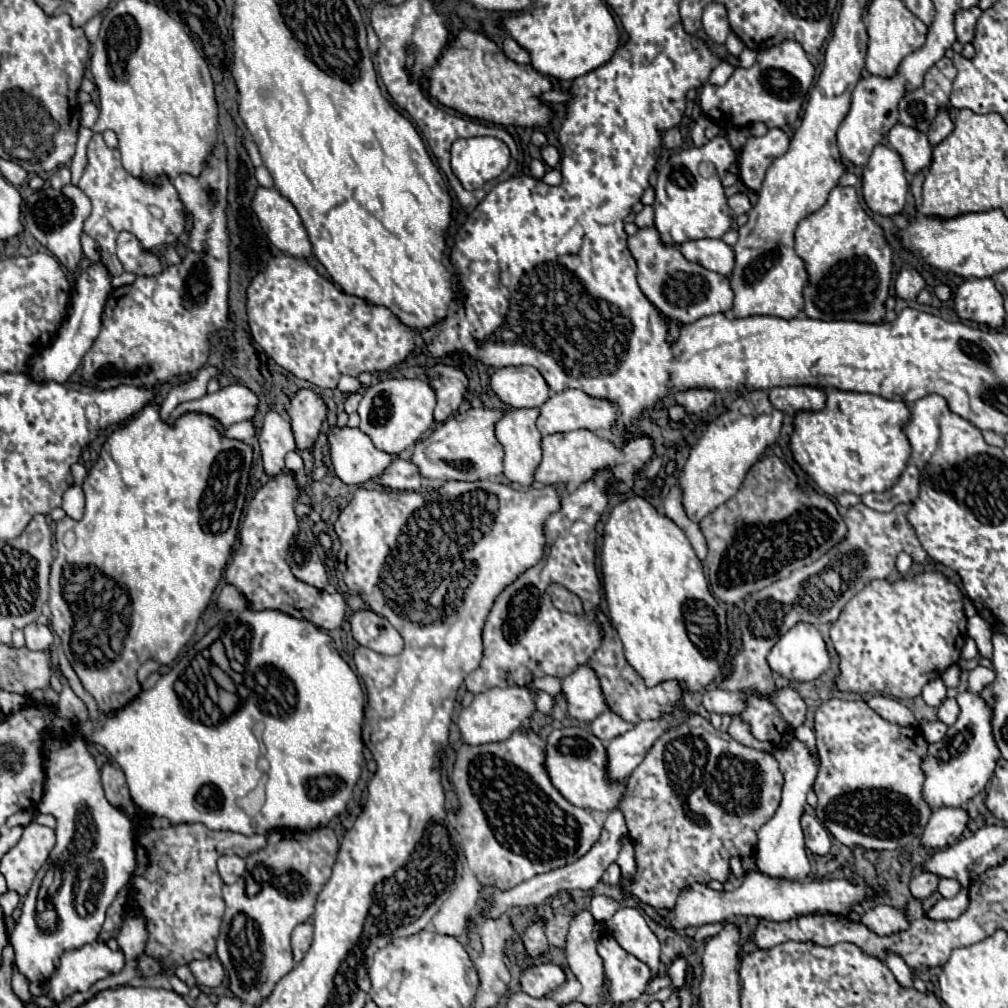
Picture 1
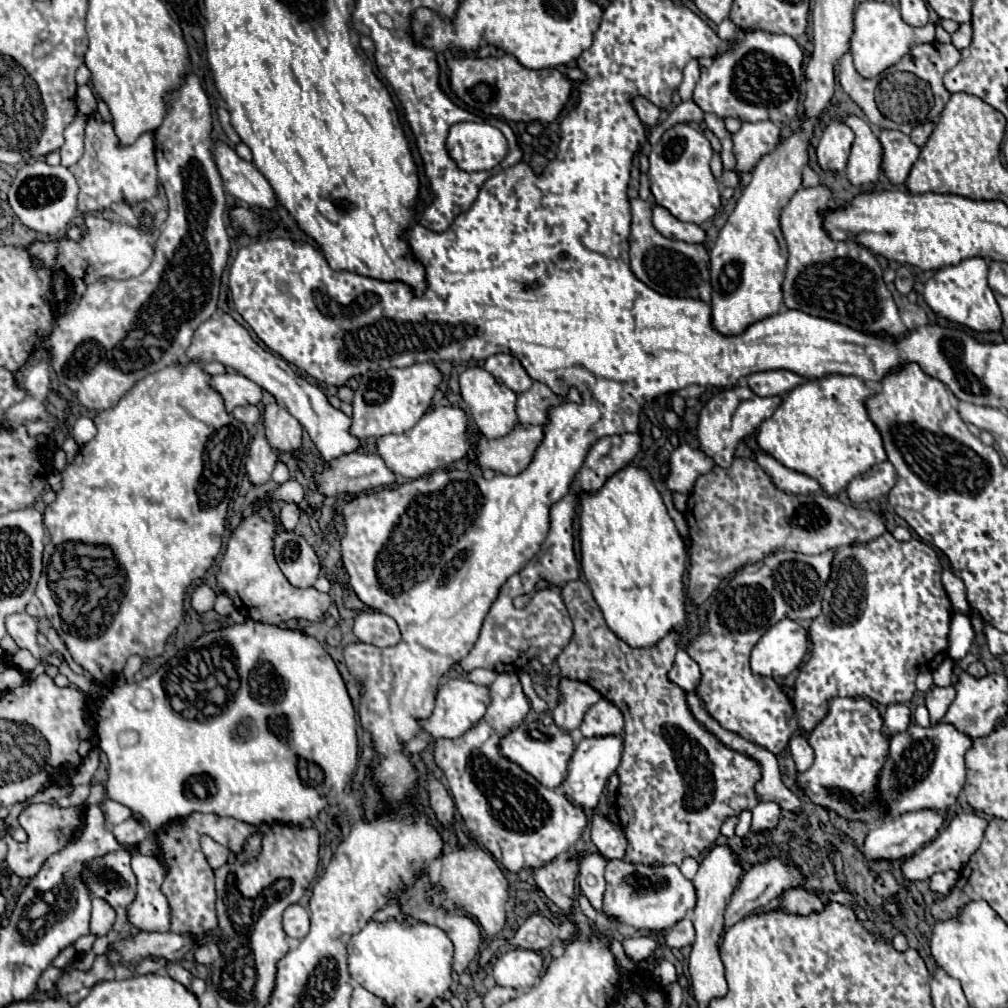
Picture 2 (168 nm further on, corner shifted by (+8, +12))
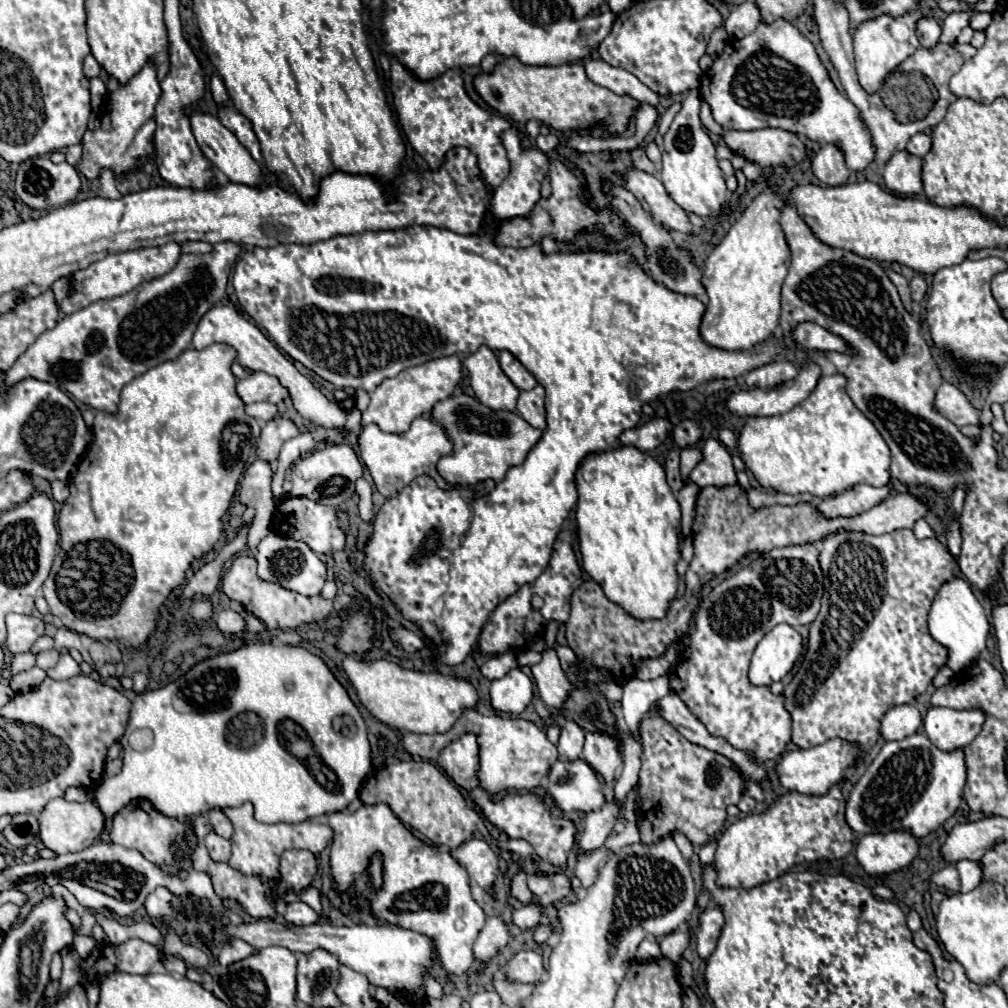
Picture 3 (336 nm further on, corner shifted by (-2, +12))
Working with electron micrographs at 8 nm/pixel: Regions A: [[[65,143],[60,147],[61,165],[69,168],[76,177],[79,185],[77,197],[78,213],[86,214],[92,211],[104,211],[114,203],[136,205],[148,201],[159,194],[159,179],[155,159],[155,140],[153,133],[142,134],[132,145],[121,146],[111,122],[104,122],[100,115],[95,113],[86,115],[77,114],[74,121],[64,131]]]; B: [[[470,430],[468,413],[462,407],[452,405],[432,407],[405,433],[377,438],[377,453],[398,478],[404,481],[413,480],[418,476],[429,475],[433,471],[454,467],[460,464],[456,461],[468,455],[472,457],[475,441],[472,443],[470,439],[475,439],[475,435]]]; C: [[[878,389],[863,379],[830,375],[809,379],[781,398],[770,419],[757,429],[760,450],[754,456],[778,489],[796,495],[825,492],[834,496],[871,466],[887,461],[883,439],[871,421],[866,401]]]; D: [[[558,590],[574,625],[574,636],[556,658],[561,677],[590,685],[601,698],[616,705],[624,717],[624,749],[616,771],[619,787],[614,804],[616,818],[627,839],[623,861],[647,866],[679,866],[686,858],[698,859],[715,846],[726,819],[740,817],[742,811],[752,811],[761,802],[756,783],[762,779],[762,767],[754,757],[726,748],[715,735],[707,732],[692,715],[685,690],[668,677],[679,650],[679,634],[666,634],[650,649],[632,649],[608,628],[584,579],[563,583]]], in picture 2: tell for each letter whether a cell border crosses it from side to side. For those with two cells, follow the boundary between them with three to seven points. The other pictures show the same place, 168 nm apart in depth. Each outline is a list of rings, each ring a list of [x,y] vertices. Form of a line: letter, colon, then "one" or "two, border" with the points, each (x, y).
A: two, border (87, 117), (83, 135), (83, 152), (69, 168)
B: one
C: two, border (765, 453), (773, 456), (789, 468), (808, 474), (820, 485), (823, 491)
D: one

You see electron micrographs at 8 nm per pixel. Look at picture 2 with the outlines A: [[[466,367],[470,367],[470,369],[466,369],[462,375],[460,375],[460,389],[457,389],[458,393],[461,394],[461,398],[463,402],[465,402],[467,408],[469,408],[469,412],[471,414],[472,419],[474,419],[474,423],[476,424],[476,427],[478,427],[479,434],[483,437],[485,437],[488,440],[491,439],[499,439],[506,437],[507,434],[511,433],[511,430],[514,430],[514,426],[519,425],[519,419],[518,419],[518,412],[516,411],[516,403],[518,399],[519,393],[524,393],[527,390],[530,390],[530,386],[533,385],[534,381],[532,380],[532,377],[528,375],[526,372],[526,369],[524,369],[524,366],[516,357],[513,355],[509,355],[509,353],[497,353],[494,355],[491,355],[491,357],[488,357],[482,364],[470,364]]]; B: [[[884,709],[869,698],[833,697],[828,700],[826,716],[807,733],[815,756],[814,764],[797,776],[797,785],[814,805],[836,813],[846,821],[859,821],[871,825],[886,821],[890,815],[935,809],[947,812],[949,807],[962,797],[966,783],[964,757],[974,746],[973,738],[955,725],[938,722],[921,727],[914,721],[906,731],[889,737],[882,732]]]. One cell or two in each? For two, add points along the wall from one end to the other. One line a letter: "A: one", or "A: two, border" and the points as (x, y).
A: two, border (481, 364), (488, 372), (517, 394)
B: two, border (891, 738), (877, 782), (880, 798), (890, 814)

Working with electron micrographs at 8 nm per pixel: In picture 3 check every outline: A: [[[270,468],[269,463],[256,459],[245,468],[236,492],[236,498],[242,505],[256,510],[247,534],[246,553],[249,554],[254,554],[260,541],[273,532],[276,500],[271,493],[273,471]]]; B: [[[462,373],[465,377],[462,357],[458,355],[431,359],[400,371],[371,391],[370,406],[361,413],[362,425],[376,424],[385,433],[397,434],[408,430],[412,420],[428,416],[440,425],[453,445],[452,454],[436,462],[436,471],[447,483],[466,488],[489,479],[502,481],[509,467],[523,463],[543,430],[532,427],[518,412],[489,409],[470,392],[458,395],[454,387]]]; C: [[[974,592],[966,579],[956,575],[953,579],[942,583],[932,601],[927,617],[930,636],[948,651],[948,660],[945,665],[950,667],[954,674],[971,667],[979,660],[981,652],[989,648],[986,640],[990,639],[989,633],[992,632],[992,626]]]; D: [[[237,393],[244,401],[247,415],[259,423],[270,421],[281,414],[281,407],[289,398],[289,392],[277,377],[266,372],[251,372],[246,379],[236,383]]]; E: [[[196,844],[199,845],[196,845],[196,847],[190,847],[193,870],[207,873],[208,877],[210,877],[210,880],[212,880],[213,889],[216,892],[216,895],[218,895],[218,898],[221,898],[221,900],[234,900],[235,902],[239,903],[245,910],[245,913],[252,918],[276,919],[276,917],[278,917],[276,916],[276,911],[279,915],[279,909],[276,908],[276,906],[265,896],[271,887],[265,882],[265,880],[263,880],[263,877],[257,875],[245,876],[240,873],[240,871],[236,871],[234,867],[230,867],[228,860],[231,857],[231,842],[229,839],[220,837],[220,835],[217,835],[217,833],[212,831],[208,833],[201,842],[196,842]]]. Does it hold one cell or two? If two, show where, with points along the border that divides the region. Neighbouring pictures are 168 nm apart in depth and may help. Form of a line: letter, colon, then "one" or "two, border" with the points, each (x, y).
A: one
B: two, border (456, 392), (440, 400), (426, 415)
C: one
D: two, border (245, 404), (256, 401), (268, 401), (280, 405)
E: two, border (200, 842), (214, 860), (227, 862)

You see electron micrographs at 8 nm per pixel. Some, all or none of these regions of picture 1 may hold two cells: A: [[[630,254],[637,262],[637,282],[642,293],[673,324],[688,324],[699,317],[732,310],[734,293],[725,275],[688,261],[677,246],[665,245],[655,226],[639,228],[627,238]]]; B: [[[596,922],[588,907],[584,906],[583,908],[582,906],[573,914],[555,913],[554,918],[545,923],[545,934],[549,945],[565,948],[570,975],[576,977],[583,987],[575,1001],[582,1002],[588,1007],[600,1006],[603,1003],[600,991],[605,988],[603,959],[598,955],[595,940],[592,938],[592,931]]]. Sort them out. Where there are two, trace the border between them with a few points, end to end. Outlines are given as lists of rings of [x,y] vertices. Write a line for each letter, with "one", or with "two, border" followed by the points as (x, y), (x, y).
A: one
B: two, border (573, 914), (566, 929), (565, 947)

